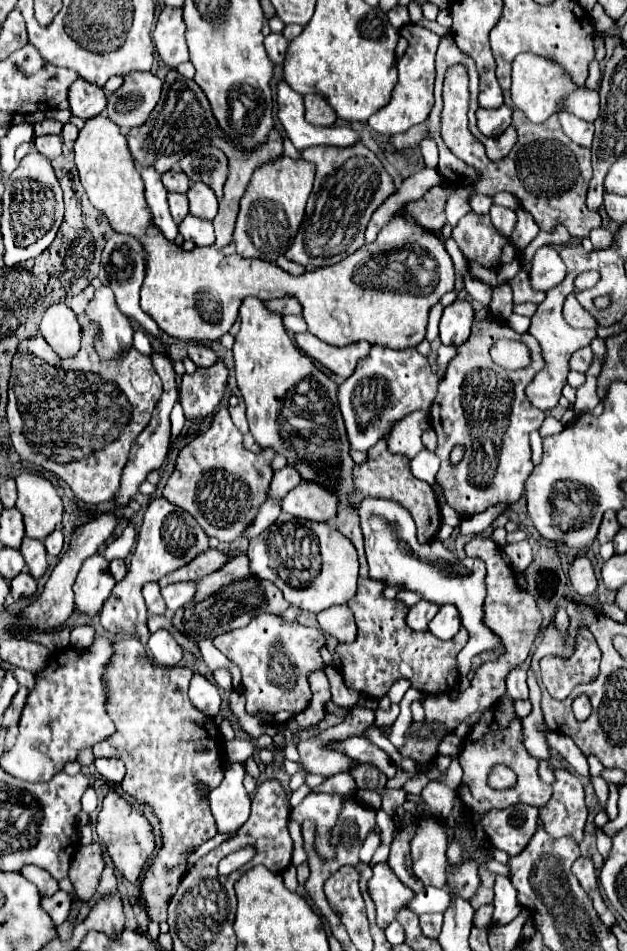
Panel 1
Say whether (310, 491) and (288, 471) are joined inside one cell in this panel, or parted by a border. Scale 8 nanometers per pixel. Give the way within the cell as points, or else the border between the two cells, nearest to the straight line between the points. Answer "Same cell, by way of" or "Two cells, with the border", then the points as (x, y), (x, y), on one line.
Two cells, with the border (282, 501), (282, 499), (285, 496), (287, 496), (287, 494), (293, 488), (295, 488), (295, 486), (298, 486), (303, 481)

